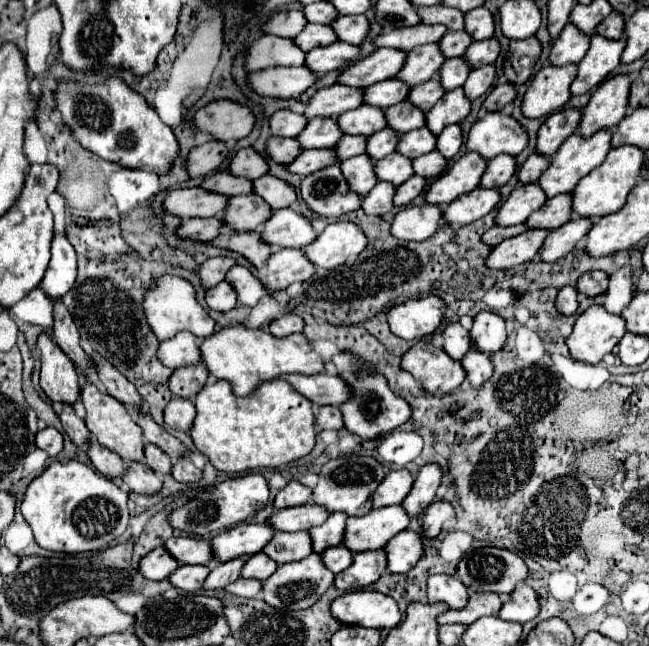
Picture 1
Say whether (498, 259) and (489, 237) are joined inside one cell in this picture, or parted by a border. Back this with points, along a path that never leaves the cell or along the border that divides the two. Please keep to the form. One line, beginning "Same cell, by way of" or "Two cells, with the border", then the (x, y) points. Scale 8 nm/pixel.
Two cells, with the border (491, 247), (497, 246), (506, 238), (519, 236), (529, 229)

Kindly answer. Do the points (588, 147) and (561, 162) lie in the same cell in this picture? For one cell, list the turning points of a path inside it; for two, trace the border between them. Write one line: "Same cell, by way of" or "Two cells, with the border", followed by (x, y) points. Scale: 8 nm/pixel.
Same cell, by way of (568, 165)

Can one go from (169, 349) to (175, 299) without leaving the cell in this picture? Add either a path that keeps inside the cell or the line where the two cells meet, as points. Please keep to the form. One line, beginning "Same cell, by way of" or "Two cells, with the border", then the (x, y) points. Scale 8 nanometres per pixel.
Two cells, with the border (159, 341), (164, 341), (173, 338), (178, 332), (181, 331), (191, 332), (192, 334), (195, 334), (197, 337), (199, 337), (200, 340)

